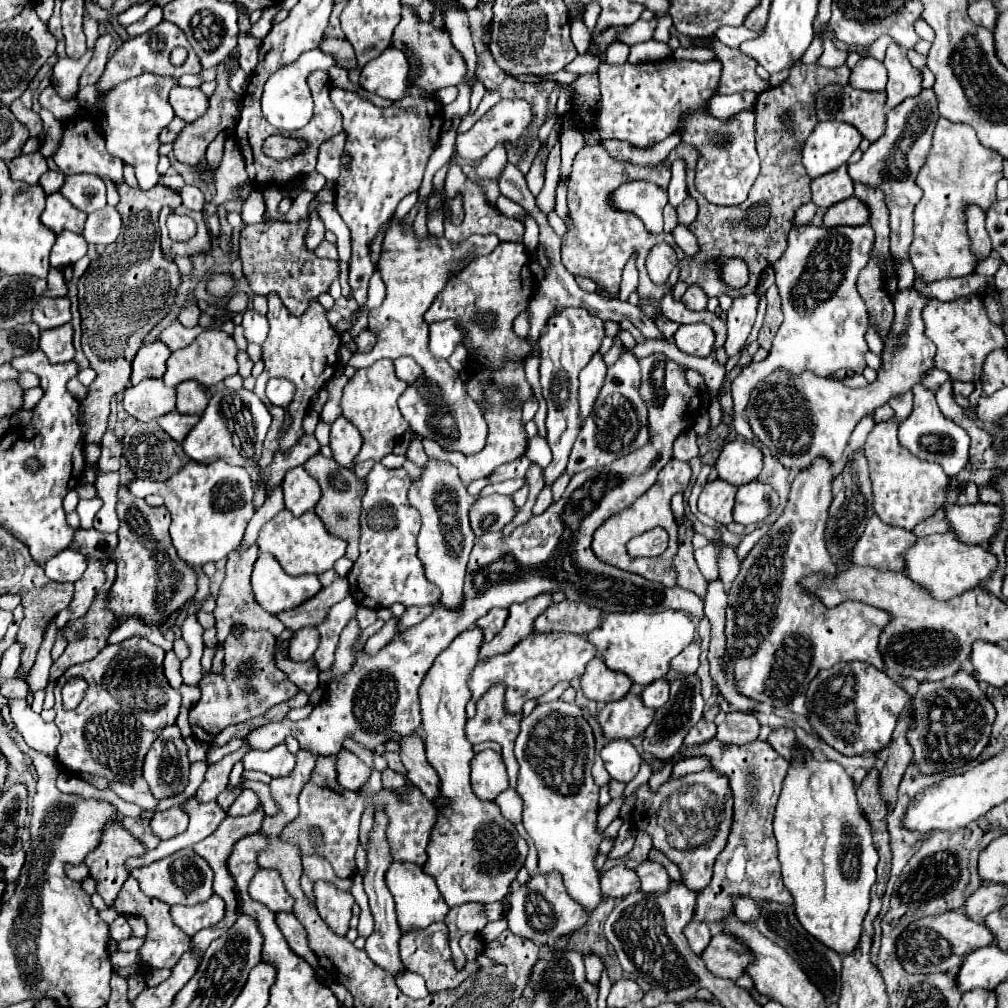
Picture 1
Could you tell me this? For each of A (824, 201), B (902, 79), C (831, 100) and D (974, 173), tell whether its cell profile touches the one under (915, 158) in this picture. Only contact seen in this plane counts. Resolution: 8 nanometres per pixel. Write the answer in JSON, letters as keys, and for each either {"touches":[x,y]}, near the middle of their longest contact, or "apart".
{"A":{"touches":[849,174]},"B":{"touches":[905,100]},"C":{"touches":[885,128]},"D":{"touches":[919,199]}}

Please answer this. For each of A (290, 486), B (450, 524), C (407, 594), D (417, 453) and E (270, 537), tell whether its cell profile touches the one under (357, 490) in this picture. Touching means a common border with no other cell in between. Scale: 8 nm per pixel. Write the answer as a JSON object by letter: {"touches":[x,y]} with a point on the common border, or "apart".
{"A":{"touches":[316,482]},"B":"apart","C":{"touches":[359,520]},"D":"apart","E":{"touches":[331,532]}}

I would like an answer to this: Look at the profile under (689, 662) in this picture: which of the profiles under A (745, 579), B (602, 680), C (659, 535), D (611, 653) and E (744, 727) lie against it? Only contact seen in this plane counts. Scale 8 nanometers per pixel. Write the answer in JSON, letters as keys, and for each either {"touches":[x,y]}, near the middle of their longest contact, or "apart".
{"A":"apart","B":"apart","C":"apart","D":{"touches":[673,659]},"E":"apart"}

